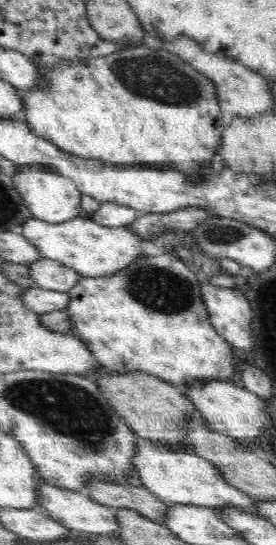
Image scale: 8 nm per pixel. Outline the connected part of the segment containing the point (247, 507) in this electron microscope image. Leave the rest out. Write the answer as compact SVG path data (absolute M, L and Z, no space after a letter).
M144 439L144 441L138 441L132 460L143 487L169 505L180 503L200 505L213 510L231 507L256 514L257 499L228 484L222 472L212 462L190 451L189 448L172 449L159 443L154 447L150 441Z

